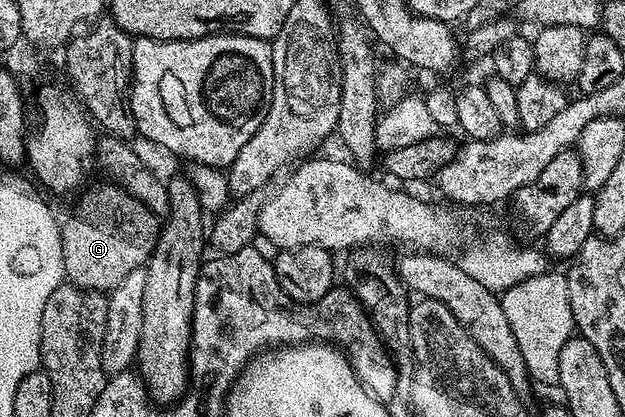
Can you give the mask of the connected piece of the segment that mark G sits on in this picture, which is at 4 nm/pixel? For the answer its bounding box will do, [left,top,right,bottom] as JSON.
[61,183,162,294]

